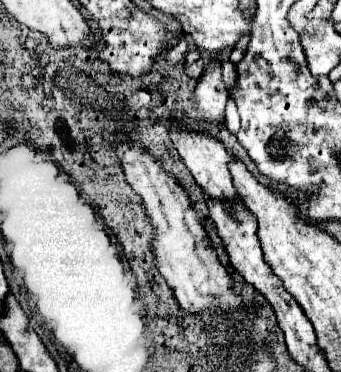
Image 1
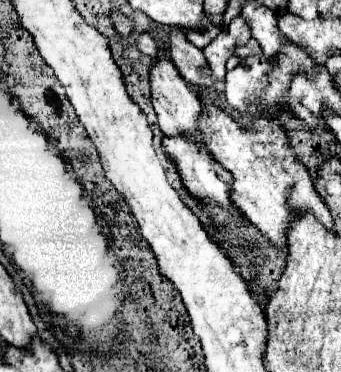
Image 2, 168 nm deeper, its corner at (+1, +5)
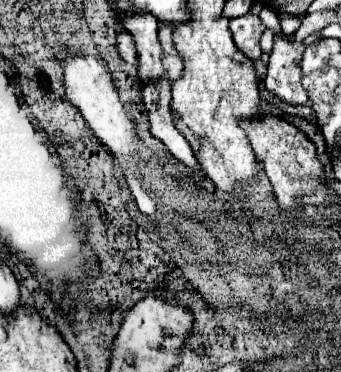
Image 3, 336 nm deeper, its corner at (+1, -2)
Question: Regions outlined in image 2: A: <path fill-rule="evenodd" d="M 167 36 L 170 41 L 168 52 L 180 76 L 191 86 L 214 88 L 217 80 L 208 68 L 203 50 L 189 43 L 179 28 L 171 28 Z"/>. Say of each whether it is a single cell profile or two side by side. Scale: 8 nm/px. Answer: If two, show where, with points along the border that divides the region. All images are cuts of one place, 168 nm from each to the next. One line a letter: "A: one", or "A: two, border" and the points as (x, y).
A: one

